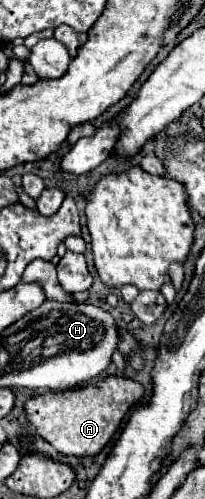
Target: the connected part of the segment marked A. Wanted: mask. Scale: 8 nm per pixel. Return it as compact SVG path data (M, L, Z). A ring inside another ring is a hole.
M105 376L97 382L61 392L45 392L25 402L25 416L61 454L95 456L117 432L125 412L143 396L143 386L127 376Z

